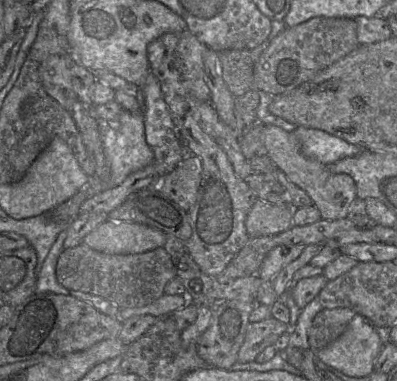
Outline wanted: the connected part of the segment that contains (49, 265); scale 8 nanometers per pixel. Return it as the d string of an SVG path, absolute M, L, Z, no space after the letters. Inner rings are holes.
M67 230L62 231L52 245L50 252L43 263L37 277L36 293L52 292L56 294L73 296L73 289L67 289L57 279L56 266L60 254L65 250L64 241L67 237Z

